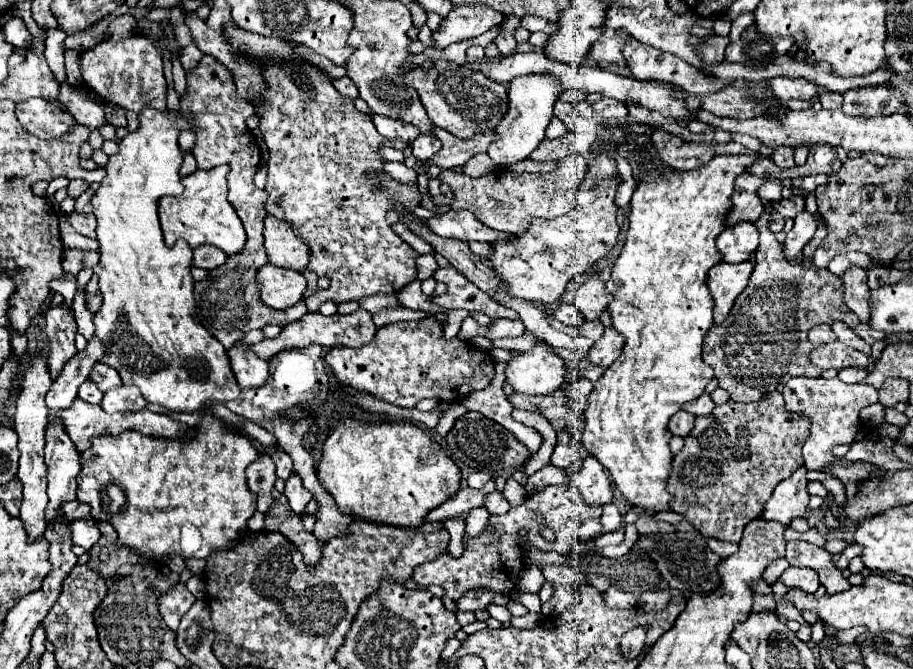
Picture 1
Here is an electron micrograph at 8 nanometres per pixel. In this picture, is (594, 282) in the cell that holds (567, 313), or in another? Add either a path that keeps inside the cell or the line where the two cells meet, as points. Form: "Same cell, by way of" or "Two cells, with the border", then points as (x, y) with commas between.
Two cells, with the border (564, 300), (566, 302), (572, 303), (573, 305), (576, 305), (576, 308), (580, 309), (580, 312), (583, 313), (586, 320)

